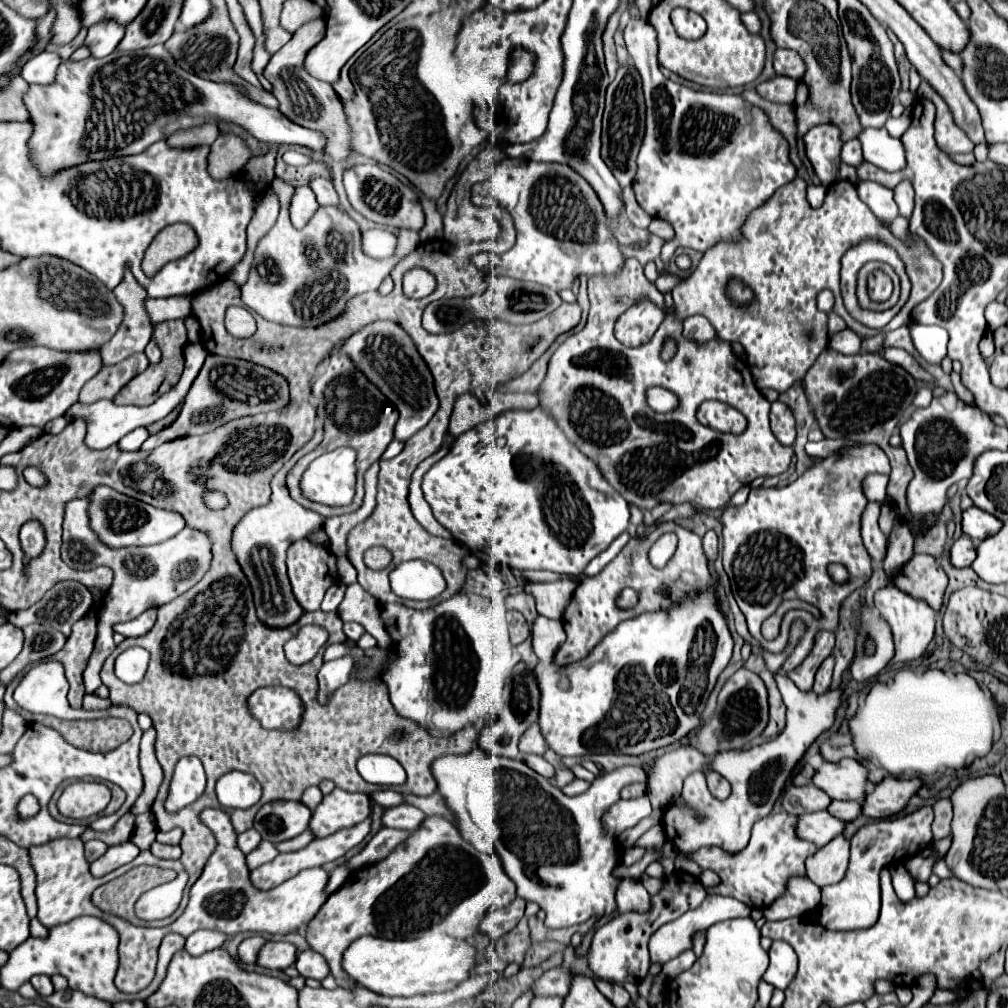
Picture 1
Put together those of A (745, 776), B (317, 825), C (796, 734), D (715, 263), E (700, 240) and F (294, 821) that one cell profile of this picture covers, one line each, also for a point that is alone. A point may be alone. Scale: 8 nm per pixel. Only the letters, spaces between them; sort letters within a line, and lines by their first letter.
A C
B
D
E
F

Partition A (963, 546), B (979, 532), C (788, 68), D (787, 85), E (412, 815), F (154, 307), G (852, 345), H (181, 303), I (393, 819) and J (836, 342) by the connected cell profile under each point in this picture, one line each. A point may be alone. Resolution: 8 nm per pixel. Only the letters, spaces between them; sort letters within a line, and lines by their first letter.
A
B
C
D
E I
F H
G J

